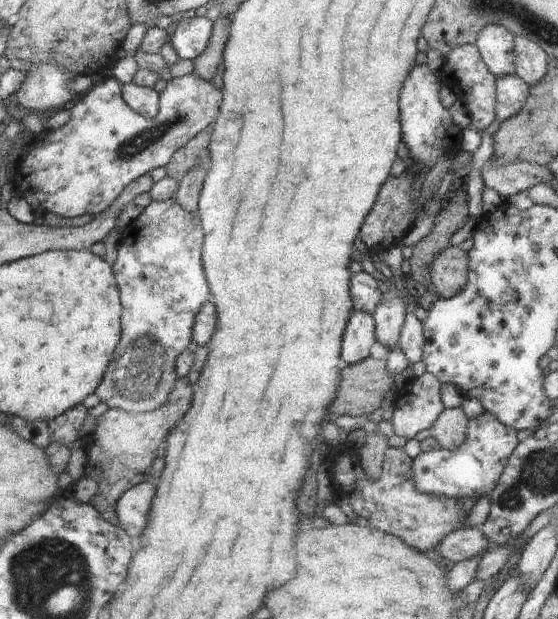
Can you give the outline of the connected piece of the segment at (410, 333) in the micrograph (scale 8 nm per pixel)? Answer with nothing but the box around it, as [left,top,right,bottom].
[399,296,427,363]

